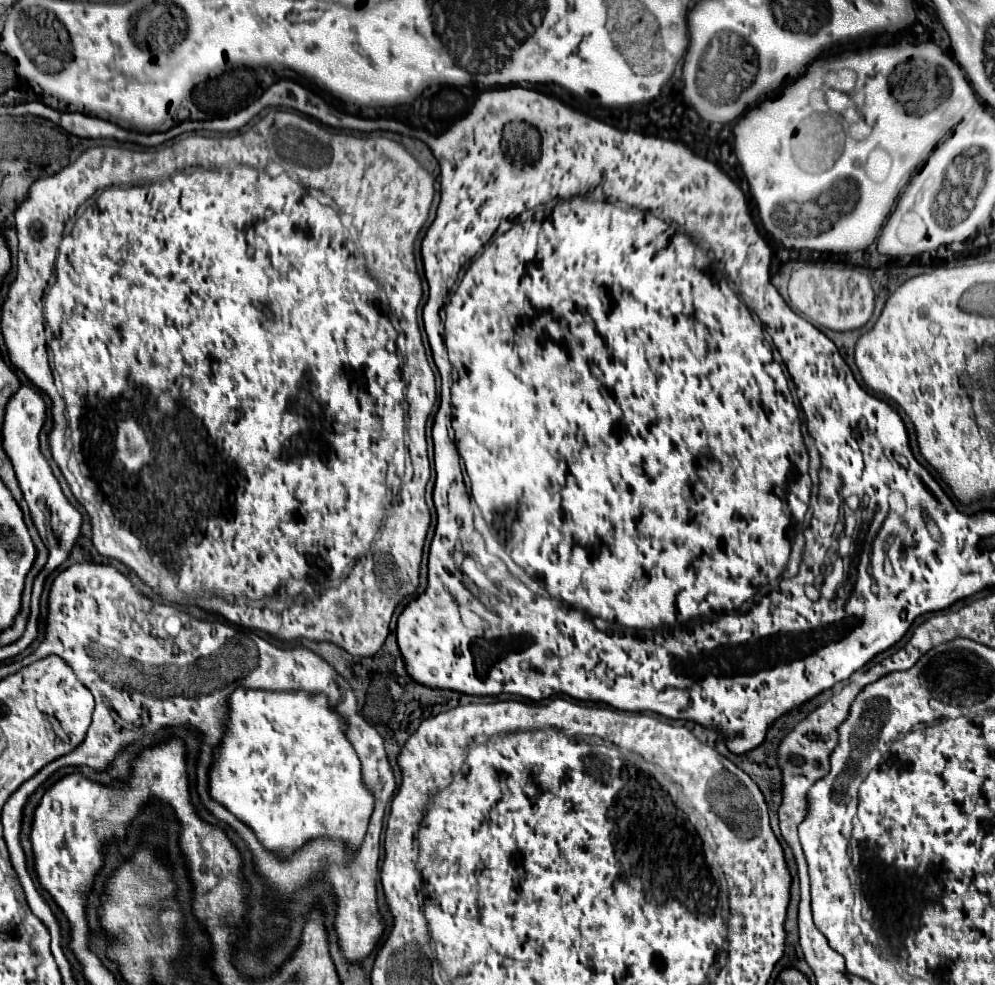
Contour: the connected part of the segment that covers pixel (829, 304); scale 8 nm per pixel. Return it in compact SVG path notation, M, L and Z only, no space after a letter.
M809 265L793 271L789 281L789 297L793 307L813 323L833 331L851 331L861 329L869 321L873 313L875 293L871 289L869 277L865 273L859 273L857 269L833 269Z

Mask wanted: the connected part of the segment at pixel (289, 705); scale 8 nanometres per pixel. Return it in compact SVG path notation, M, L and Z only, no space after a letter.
M237 689L231 695L229 709L229 729L223 743L215 749L215 763L209 773L211 797L225 805L243 823L247 823L257 833L259 841L281 857L287 857L291 851L303 847L303 843L315 837L345 839L357 847L365 835L367 821L373 811L373 797L361 783L359 759L343 735L341 719L329 707L327 697L299 691L267 693Z

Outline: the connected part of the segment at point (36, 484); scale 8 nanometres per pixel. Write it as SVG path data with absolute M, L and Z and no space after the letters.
M21 385L19 391L13 393L11 399L7 401L5 421L3 421L3 451L15 469L19 487L23 491L23 497L33 517L33 525L37 527L37 533L49 551L49 559L45 567L35 577L35 589L43 589L43 583L49 577L49 573L69 557L71 547L79 537L79 529L81 529L81 513L63 495L59 481L55 479L47 459L39 449L39 431L43 427L43 421L45 421L45 401L35 389Z

